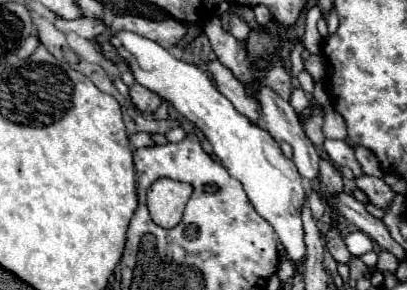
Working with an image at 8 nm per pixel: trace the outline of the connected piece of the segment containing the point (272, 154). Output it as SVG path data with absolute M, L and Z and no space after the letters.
M121 31L113 37L113 45L131 67L137 83L155 91L161 99L169 101L183 117L193 121L205 133L205 137L213 145L217 159L225 165L227 173L241 181L255 211L275 229L289 259L295 263L301 261L305 257L305 231L301 221L305 189L297 167L291 159L283 155L279 143L271 137L271 133L251 123L245 115L241 115L233 107L233 103L215 89L211 79L199 67L175 59L155 41L131 31Z

